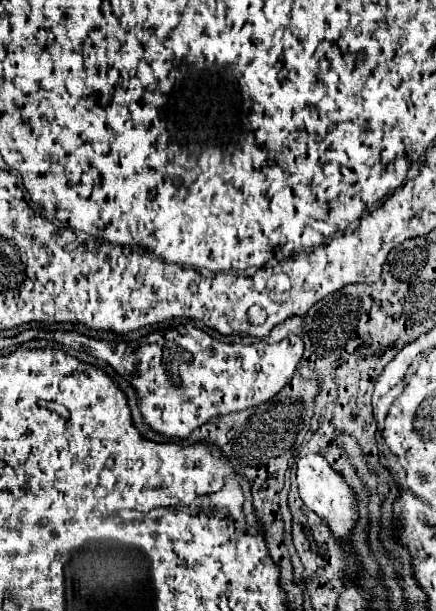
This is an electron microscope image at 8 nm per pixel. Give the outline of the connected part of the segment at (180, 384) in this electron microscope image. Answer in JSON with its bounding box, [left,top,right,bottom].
[61,323,303,439]

